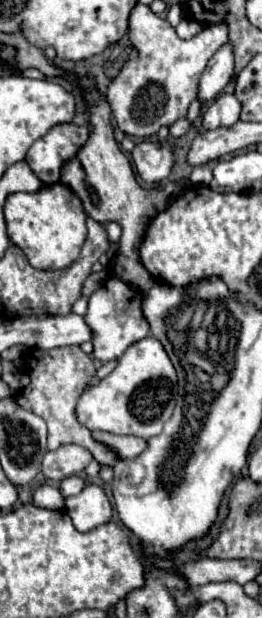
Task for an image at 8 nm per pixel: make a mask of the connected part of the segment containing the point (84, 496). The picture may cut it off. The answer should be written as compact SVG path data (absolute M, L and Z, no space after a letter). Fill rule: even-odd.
M87 484L81 494L65 498L65 510L69 512L77 530L85 532L111 520L111 504L97 484Z

